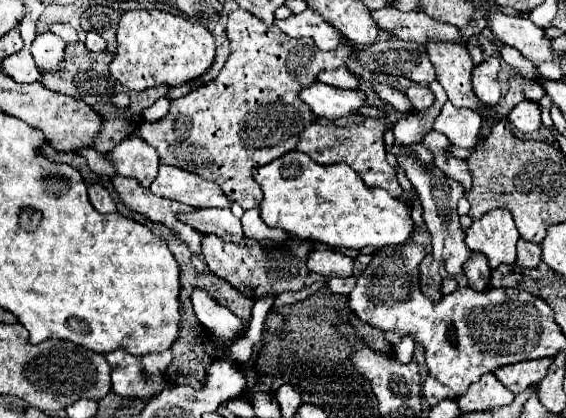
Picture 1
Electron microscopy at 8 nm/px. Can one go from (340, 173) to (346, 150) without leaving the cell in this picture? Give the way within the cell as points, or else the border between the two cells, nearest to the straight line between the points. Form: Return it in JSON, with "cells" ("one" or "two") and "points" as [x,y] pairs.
{"cells":"two","points":[[296,150],[306,153],[318,164],[346,163],[363,179],[367,187],[371,189],[385,189],[391,197],[399,198]]}

